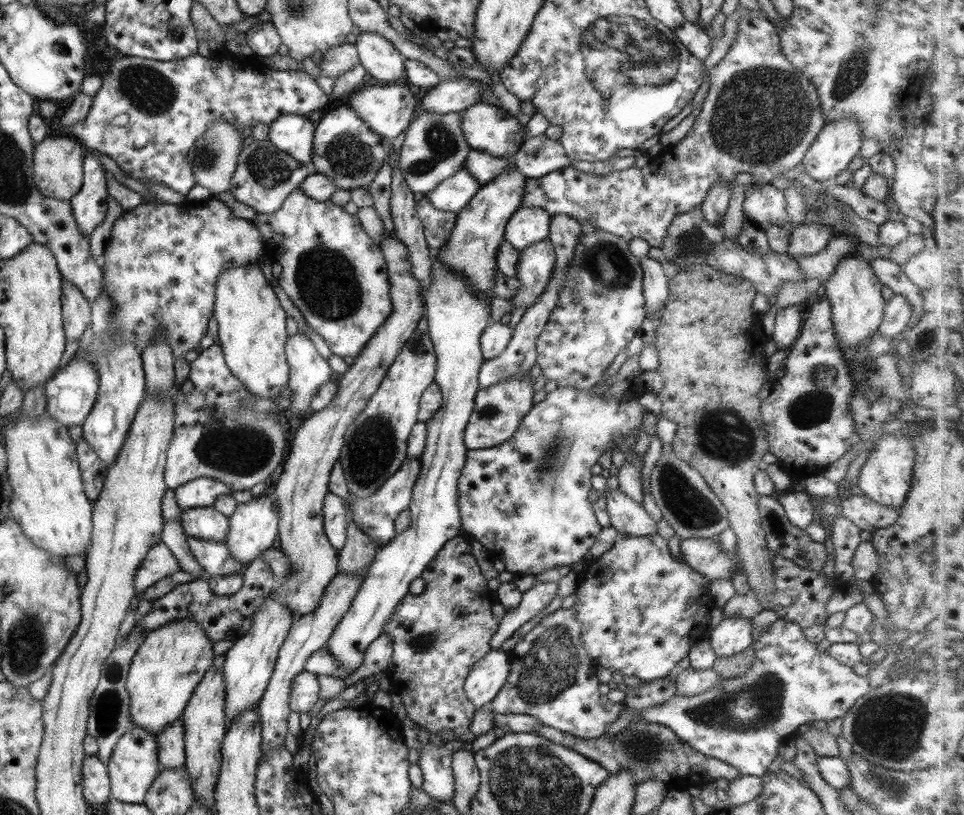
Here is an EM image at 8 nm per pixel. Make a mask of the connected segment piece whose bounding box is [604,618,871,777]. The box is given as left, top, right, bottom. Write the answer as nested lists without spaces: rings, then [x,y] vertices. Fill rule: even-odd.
[[[779,618],[769,623],[759,639],[751,644],[756,657],[743,677],[719,680],[709,690],[695,696],[673,695],[665,704],[647,710],[630,710],[625,707],[604,735],[612,737],[613,733],[622,731],[627,723],[639,719],[657,723],[671,729],[679,740],[686,742],[693,750],[734,766],[741,775],[761,777],[768,772],[766,768],[775,758],[778,744],[795,735],[798,726],[817,720],[842,718],[847,709],[871,688],[867,677],[853,673],[851,667],[839,664],[826,651],[819,653],[815,650],[815,645],[805,639],[799,626]]]

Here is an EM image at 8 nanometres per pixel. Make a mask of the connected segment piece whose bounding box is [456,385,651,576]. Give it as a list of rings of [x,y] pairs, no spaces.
[[[630,386],[616,399],[604,399],[605,389],[600,395],[591,395],[591,388],[573,391],[573,388],[557,387],[542,402],[532,406],[511,438],[488,449],[467,450],[456,482],[460,529],[479,542],[492,557],[501,560],[505,571],[515,576],[536,575],[555,566],[575,565],[582,562],[587,549],[601,532],[592,504],[587,500],[587,493],[591,490],[589,478],[592,476],[589,469],[597,464],[604,452],[621,444],[622,439],[613,436],[620,435],[624,439],[630,432],[637,434],[643,414],[651,412],[650,408],[638,404],[638,398],[645,394],[643,387]]]

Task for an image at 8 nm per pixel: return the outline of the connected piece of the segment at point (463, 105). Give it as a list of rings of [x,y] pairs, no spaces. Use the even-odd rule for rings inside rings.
[[[467,79],[439,81],[421,99],[418,108],[437,114],[458,113],[480,100],[479,88],[482,86],[486,84]]]

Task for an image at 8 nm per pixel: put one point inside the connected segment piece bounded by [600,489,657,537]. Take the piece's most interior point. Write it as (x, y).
(627, 518)

